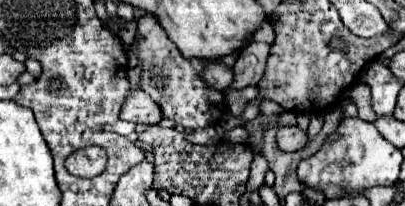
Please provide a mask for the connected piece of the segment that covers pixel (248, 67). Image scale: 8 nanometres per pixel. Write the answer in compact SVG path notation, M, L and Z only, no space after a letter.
M251 42L247 48L241 50L241 54L237 56L235 64L233 64L233 84L231 88L241 90L247 86L257 86L259 80L263 78L263 70L265 70L265 62L263 60L263 44L265 42Z

